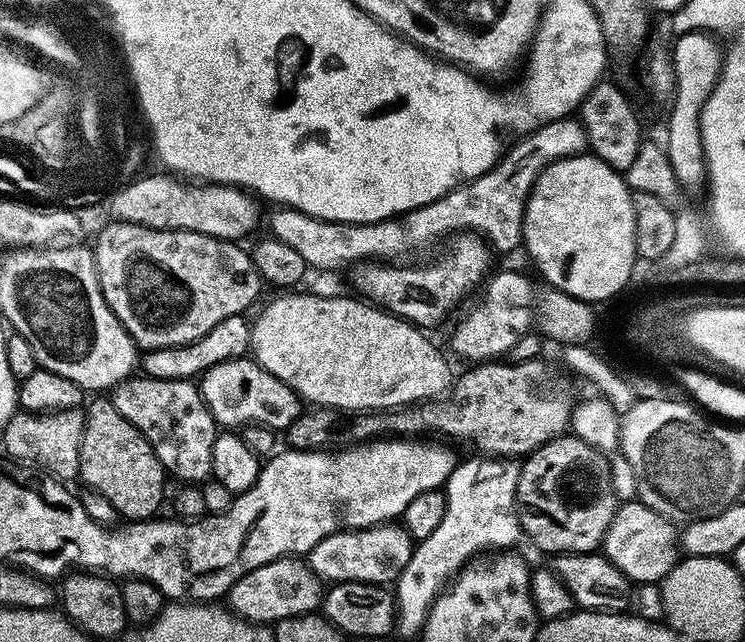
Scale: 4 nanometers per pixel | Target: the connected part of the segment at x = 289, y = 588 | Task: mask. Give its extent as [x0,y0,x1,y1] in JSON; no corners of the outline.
[226,556,326,625]

